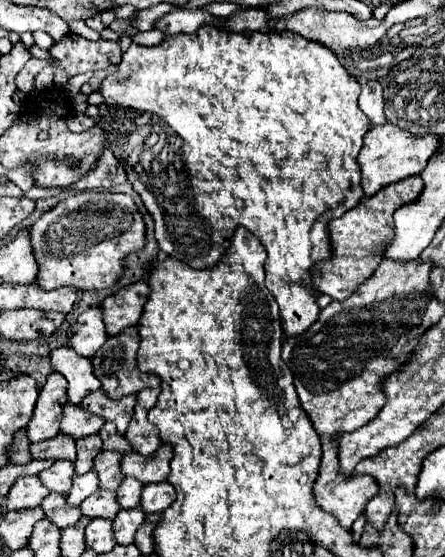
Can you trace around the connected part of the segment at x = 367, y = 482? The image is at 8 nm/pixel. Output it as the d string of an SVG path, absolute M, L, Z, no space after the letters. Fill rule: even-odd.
M340 434L320 438L324 454L322 454L322 464L320 464L320 476L314 486L314 496L322 510L326 510L328 514L334 514L342 526L350 528L352 522L364 512L364 506L368 504L368 500L378 494L378 482L366 474L342 474L340 460L336 458L336 438L340 438Z

